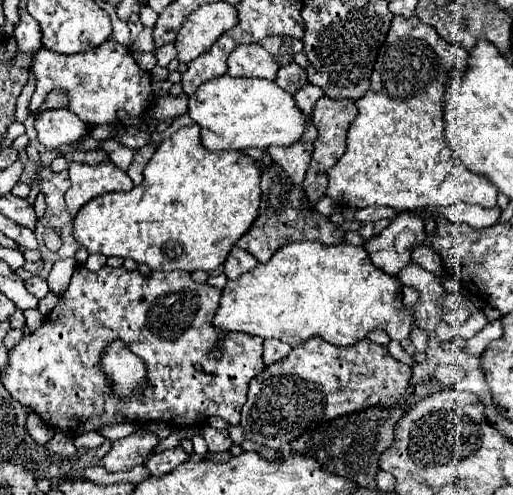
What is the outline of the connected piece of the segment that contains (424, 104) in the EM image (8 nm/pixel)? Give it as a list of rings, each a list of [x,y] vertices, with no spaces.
[[[392,17],[386,43],[380,47],[378,59],[374,63],[370,89],[362,99],[356,101],[358,115],[348,131],[348,149],[328,171],[328,197],[332,201],[338,205],[354,205],[356,209],[388,205],[396,211],[448,207],[456,203],[482,207],[496,205],[496,187],[492,187],[484,175],[468,171],[464,163],[460,163],[460,157],[450,151],[444,139],[444,111],[440,99],[444,95],[444,87],[448,87],[450,73],[462,71],[466,61],[468,53],[460,45],[448,43],[434,31],[434,27],[424,25],[418,17]]]

